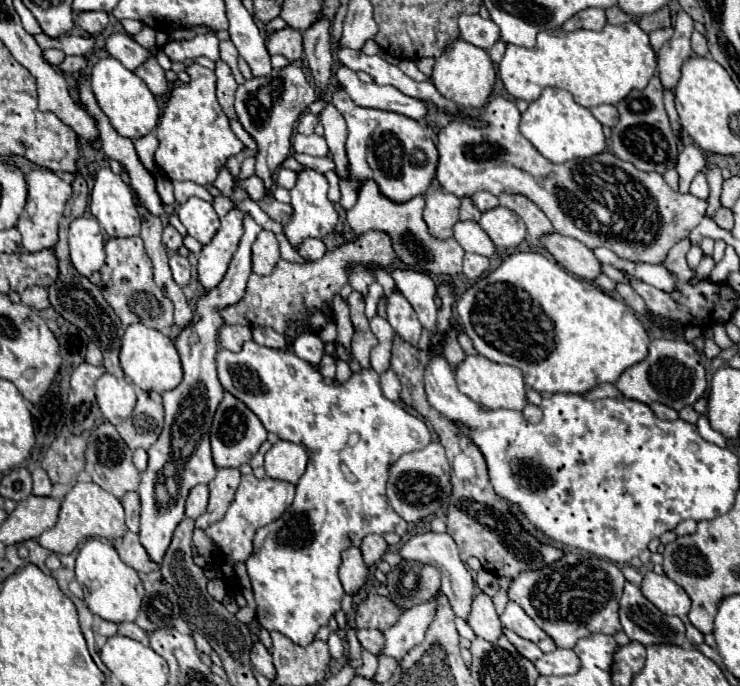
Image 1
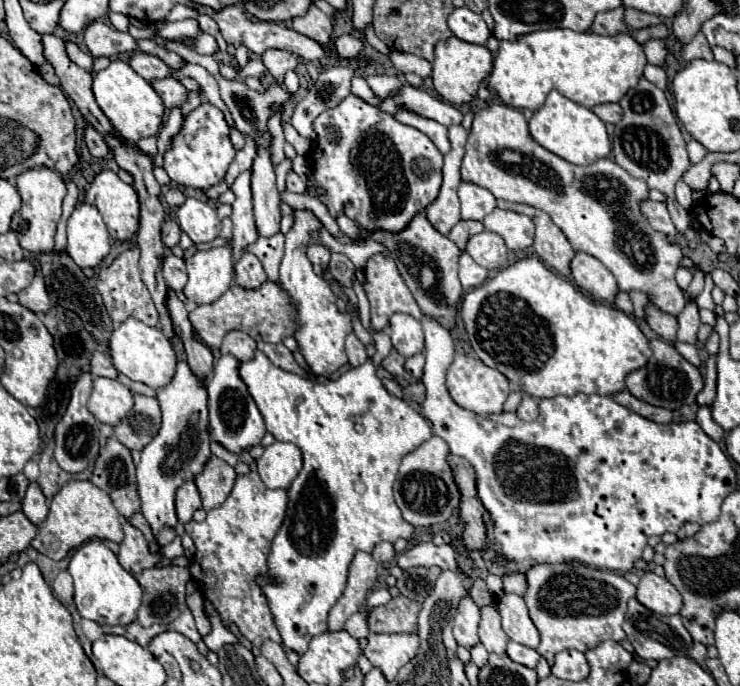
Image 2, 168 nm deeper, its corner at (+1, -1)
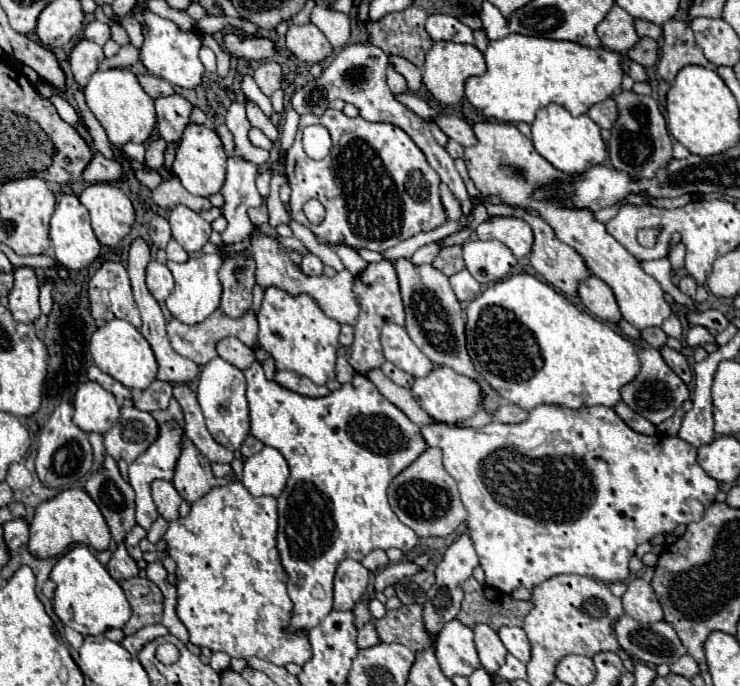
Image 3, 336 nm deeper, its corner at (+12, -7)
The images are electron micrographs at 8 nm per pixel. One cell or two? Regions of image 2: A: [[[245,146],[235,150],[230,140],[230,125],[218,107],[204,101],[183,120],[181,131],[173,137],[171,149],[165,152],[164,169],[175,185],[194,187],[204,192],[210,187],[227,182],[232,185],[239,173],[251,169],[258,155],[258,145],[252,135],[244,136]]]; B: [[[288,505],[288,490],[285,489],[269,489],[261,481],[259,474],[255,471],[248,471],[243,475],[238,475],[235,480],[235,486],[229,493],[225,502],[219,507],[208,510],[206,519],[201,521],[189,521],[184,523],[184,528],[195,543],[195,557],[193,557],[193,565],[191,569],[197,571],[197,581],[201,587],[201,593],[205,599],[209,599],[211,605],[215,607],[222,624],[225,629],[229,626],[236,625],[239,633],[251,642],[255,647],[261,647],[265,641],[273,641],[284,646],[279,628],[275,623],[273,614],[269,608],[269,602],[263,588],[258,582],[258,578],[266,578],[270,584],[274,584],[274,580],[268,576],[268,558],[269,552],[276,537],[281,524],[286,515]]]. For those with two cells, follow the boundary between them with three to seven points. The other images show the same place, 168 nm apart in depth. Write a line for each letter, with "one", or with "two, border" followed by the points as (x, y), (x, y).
A: two, border (236, 150), (233, 159), (227, 167), (224, 180)
B: one

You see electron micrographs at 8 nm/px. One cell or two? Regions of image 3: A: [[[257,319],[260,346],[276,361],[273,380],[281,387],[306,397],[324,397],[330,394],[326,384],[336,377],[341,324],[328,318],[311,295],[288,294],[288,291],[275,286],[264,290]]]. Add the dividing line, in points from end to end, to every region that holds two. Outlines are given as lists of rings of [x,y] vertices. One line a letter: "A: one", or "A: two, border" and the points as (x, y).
A: two, border (276, 370), (293, 370), (316, 384), (325, 386)

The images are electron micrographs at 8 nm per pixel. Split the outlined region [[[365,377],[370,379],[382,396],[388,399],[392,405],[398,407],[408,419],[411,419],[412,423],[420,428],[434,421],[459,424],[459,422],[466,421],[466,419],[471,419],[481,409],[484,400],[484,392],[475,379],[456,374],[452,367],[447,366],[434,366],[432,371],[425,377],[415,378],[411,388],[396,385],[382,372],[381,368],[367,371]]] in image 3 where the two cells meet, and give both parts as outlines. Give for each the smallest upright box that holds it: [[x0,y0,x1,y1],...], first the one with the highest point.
[[411,366,484,424],[367,368,434,428]]

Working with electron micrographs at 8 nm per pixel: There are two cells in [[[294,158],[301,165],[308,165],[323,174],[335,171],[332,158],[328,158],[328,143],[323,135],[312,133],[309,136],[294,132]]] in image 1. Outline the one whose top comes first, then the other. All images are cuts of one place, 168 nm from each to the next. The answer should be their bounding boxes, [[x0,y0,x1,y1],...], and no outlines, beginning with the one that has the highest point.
[[294,132,328,157],[292,152,336,174]]

